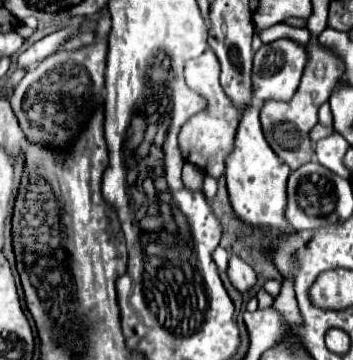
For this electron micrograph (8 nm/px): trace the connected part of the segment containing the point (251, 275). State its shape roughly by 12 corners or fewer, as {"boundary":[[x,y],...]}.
{"boundary":[[237,255],[229,257],[227,275],[243,291],[255,285],[255,271]]}

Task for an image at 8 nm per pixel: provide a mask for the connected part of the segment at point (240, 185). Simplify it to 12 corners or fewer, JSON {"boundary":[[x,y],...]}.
{"boundary":[[259,109],[241,115],[227,159],[239,221],[293,231],[291,169],[263,137]]}

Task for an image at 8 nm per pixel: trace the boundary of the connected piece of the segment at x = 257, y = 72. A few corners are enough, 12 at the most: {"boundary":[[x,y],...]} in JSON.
{"boundary":[[293,39],[261,45],[255,97],[289,101],[307,65]]}

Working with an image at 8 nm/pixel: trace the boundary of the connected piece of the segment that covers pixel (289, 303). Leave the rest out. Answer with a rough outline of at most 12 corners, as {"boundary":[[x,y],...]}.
{"boundary":[[283,279],[281,293],[273,307],[289,319],[301,323],[297,315],[297,299],[293,293],[293,279]]}

